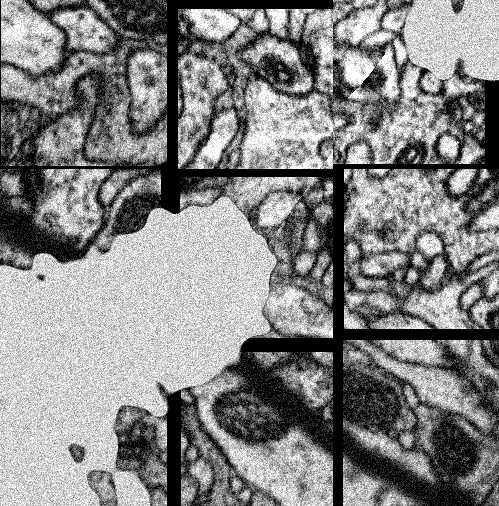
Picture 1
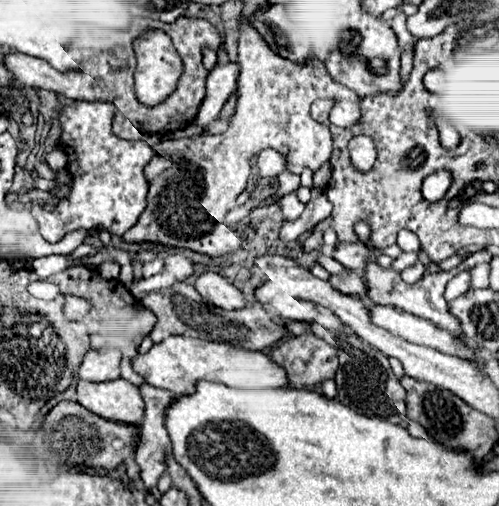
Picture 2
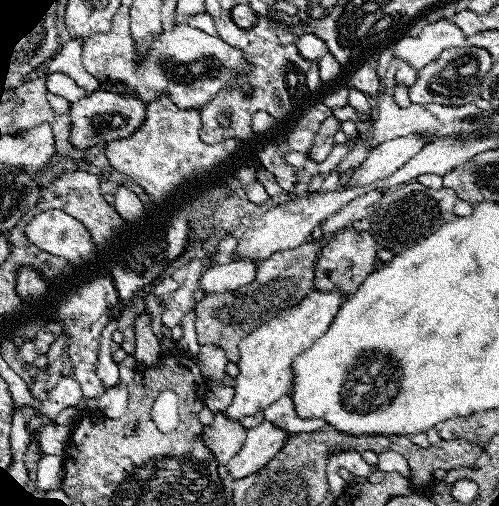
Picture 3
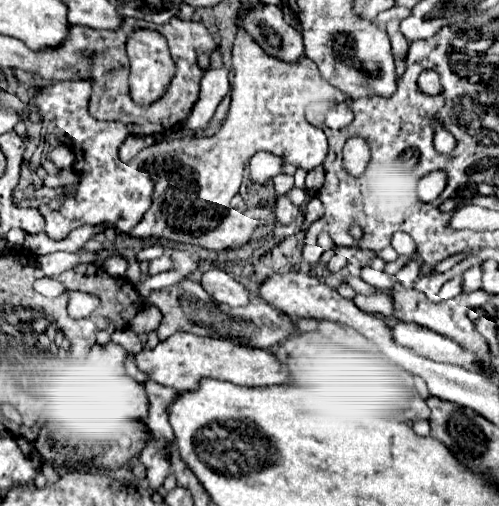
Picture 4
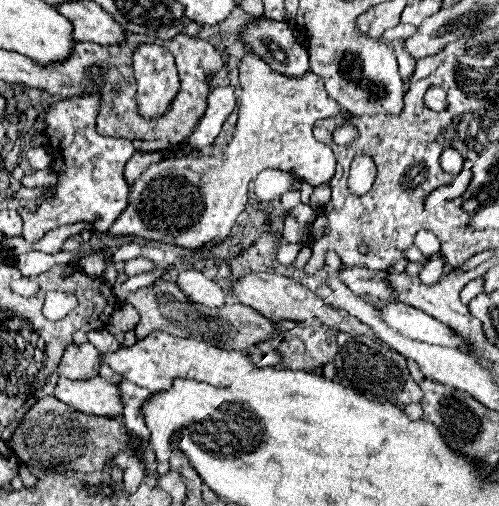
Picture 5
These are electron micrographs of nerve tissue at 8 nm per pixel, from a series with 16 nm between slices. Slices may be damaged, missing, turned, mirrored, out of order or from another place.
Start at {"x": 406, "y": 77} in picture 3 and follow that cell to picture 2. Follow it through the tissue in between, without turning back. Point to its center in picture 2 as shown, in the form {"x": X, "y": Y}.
{"x": 481, "y": 273}

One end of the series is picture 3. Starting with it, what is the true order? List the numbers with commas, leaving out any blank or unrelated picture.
3, 1, 5, 4, 2

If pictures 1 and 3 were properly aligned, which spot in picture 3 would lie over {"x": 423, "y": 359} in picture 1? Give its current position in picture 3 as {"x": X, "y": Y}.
{"x": 411, "y": 152}

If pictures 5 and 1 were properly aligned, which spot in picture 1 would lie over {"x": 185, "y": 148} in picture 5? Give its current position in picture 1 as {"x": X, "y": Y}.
{"x": 185, "y": 182}

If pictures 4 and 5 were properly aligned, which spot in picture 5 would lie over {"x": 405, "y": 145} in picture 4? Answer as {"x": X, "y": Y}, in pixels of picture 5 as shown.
{"x": 412, "y": 162}

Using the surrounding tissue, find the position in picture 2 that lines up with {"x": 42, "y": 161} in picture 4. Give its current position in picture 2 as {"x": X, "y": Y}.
{"x": 36, "y": 164}

